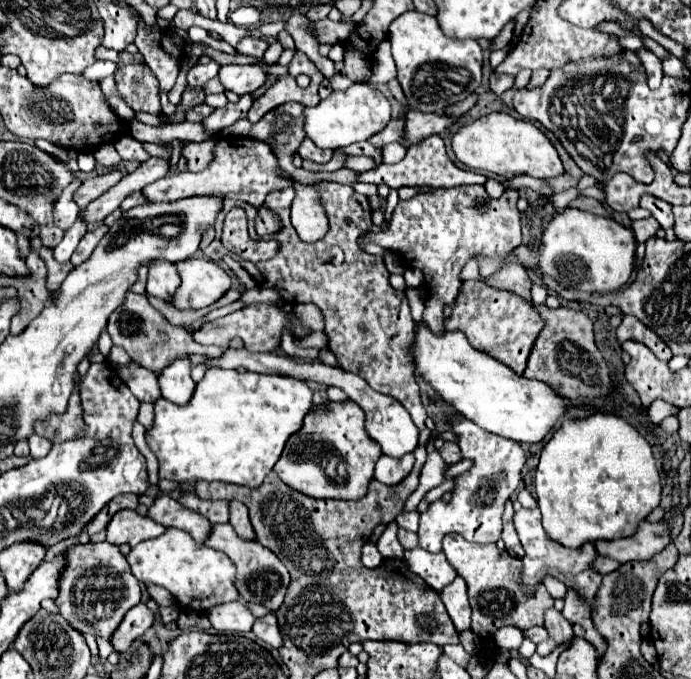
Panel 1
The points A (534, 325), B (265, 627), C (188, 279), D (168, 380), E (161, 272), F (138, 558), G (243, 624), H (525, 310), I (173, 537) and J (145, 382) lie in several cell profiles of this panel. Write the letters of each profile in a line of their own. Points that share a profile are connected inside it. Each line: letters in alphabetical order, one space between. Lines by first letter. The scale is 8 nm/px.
A H
B
C
D
E
F I
G
J

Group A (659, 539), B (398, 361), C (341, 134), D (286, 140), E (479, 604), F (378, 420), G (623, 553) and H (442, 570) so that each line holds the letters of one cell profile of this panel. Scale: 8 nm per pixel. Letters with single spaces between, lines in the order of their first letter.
A G
B
C
D
E
F
H

